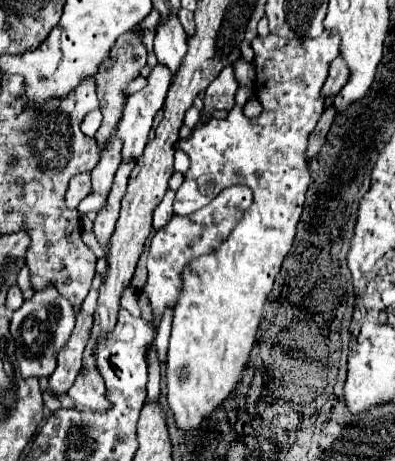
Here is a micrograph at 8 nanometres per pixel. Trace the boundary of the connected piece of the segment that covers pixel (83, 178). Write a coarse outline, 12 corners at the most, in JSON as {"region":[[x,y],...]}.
{"region":[[89,173],[69,181],[65,203],[75,209],[91,191]]}

